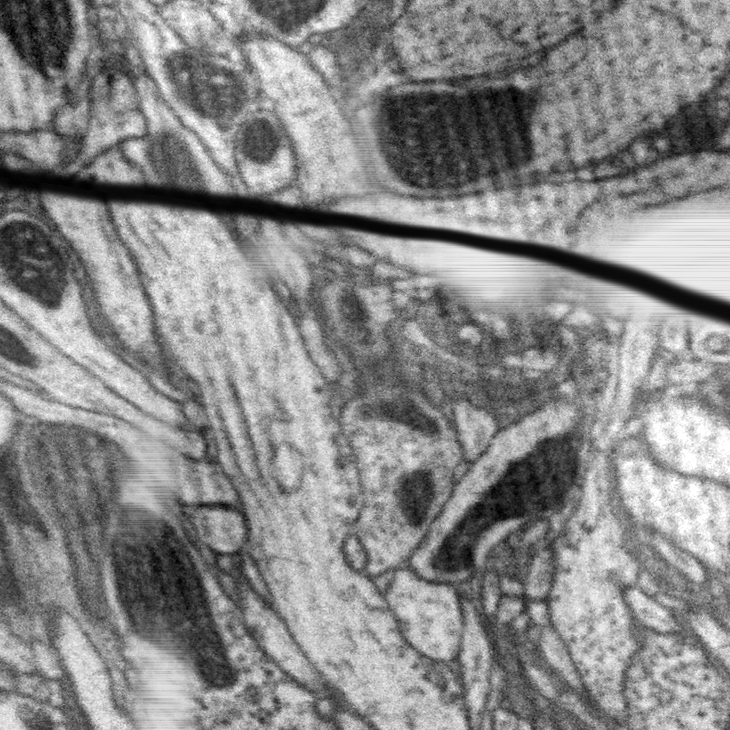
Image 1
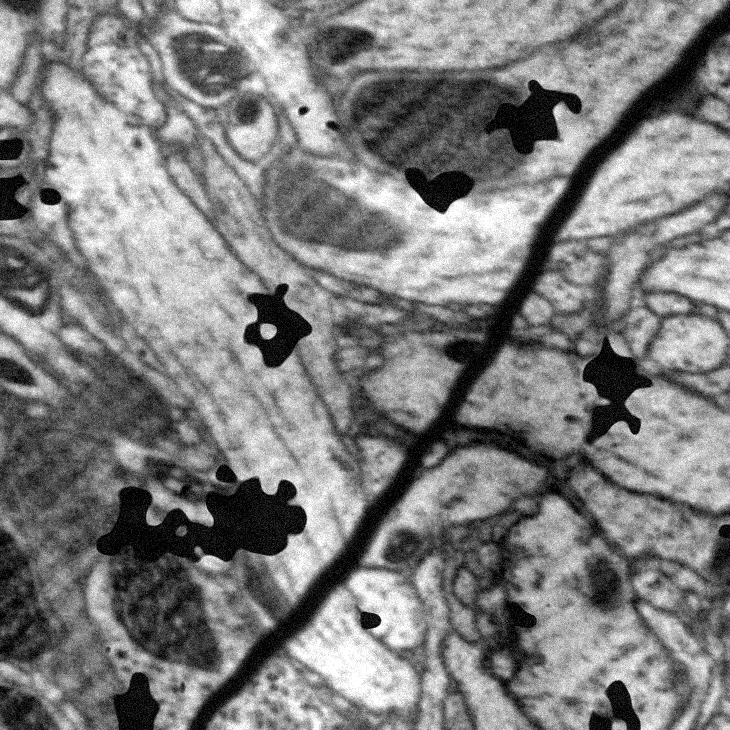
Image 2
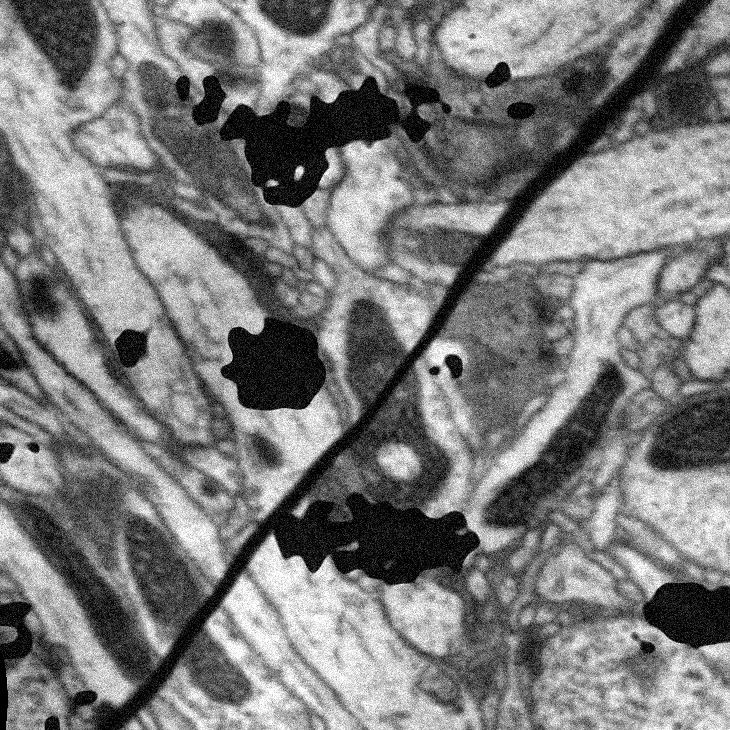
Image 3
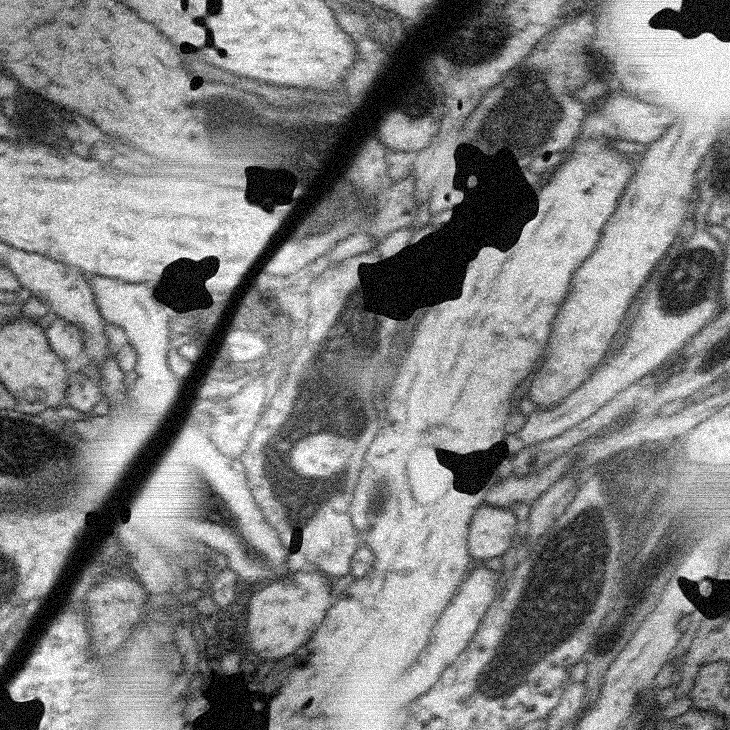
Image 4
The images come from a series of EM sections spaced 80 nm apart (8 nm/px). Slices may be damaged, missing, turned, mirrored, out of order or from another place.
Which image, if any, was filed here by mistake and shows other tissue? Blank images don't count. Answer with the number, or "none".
none

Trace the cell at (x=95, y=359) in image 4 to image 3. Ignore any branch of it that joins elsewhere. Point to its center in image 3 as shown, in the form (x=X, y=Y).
(x=682, y=274)

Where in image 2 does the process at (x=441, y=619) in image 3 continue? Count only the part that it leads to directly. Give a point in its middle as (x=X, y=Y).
(x=390, y=607)

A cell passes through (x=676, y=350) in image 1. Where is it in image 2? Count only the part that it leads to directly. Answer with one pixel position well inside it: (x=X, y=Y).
(x=642, y=325)

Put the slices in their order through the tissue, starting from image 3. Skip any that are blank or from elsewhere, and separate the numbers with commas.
3, 4, 1, 2

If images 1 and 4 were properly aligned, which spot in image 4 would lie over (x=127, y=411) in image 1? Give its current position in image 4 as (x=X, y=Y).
(x=595, y=419)

